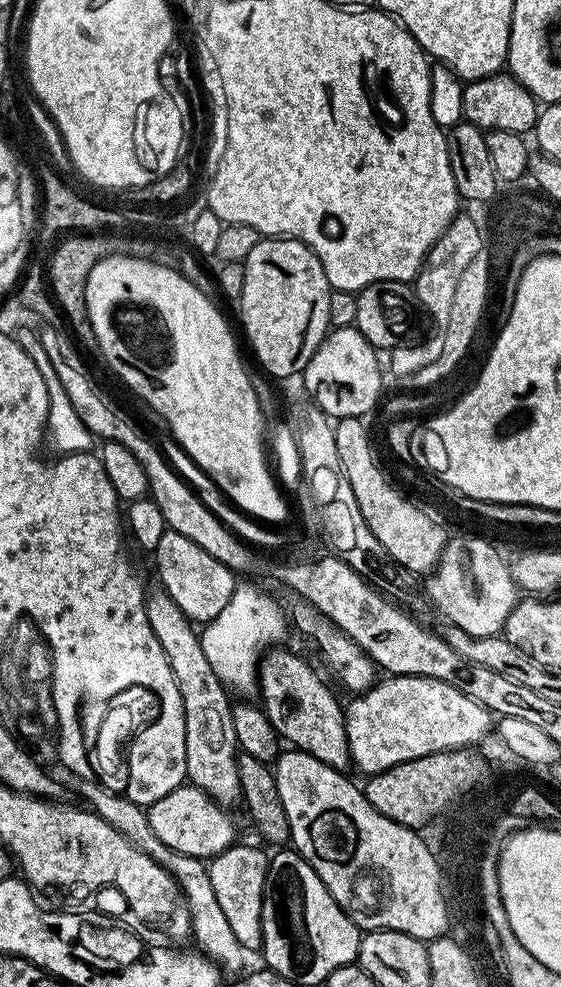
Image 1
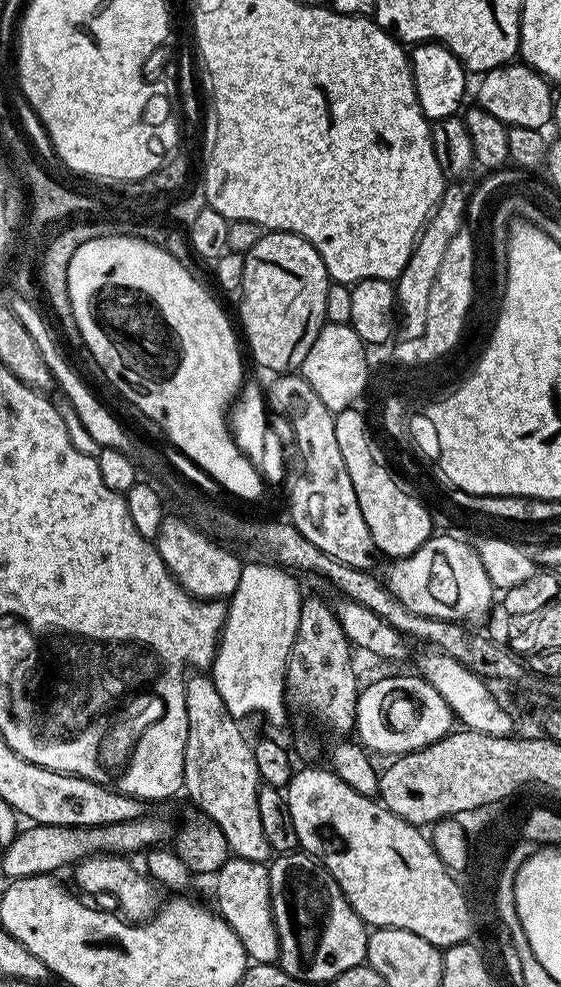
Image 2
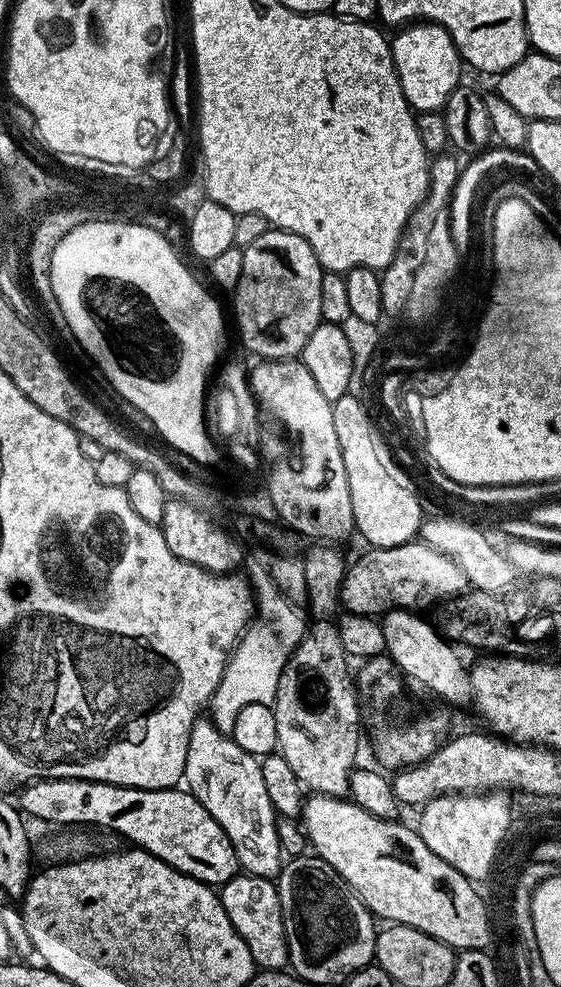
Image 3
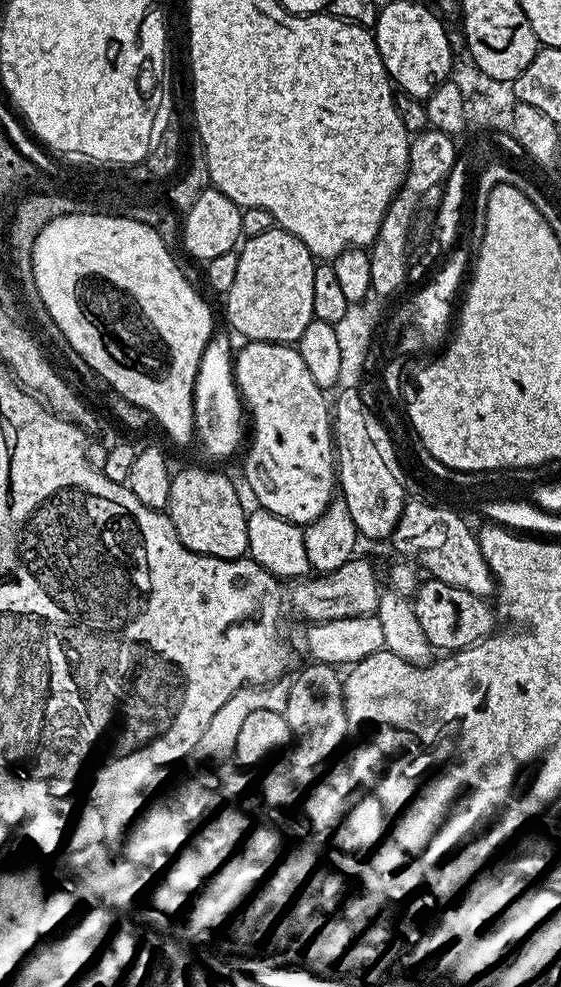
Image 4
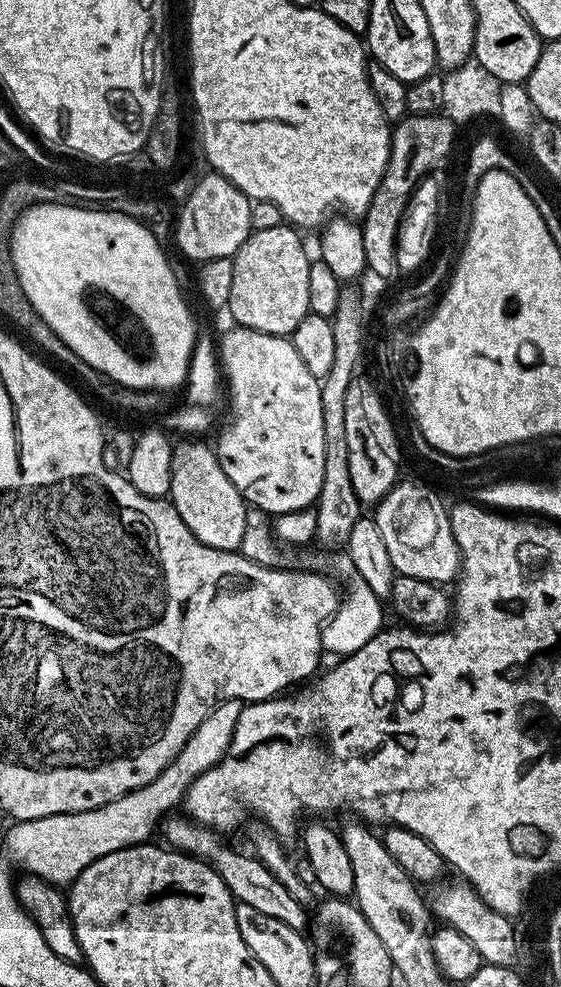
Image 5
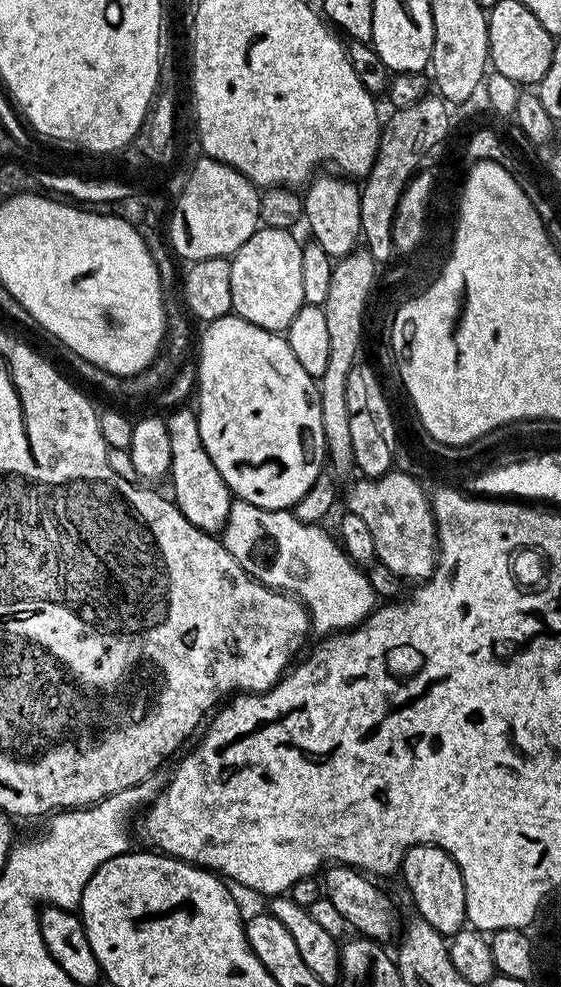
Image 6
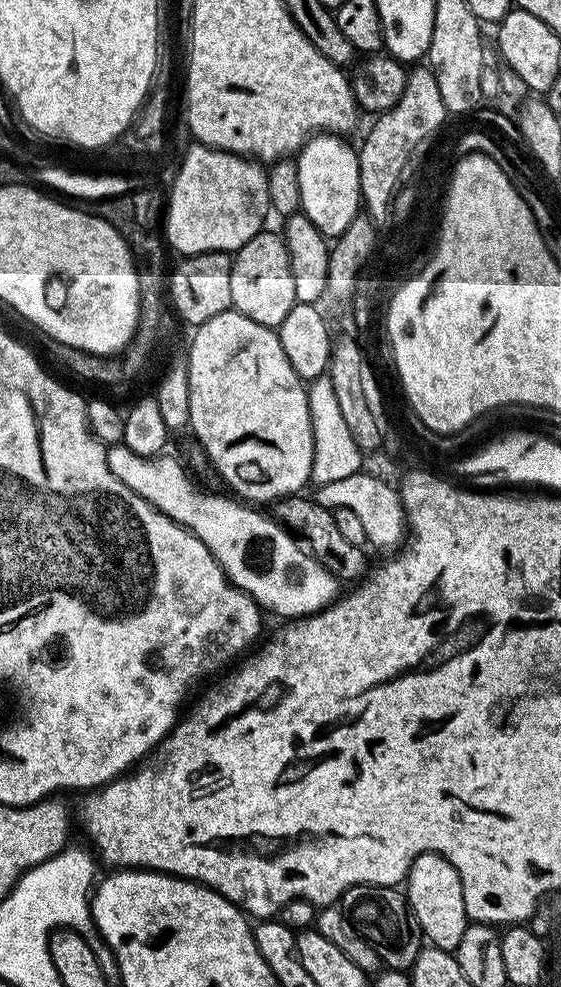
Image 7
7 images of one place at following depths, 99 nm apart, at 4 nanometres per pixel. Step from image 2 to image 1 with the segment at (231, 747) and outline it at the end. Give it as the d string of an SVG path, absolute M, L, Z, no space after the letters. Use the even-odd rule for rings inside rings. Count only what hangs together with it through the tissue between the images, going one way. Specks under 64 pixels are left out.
M156 586L147 593L144 605L146 618L154 630L154 638L162 646L166 654L166 662L170 662L170 670L176 679L178 694L182 694L182 710L186 726L186 770L187 779L195 787L217 802L241 799L240 765L238 763L238 745L232 711L230 709L229 693L224 683L214 674L214 666L206 658L206 650L202 650L200 632L195 628L182 610L166 594L164 589Z

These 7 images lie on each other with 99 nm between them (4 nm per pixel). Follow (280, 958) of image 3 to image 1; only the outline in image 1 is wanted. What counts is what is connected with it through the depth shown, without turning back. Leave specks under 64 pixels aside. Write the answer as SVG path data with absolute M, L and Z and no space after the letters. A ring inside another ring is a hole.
M233 843L231 848L221 852L219 856L211 857L207 865L210 883L214 888L214 895L234 930L244 950L259 949L262 930L262 898L264 897L264 883L268 873L269 853L264 853L260 848L251 848L248 844Z

